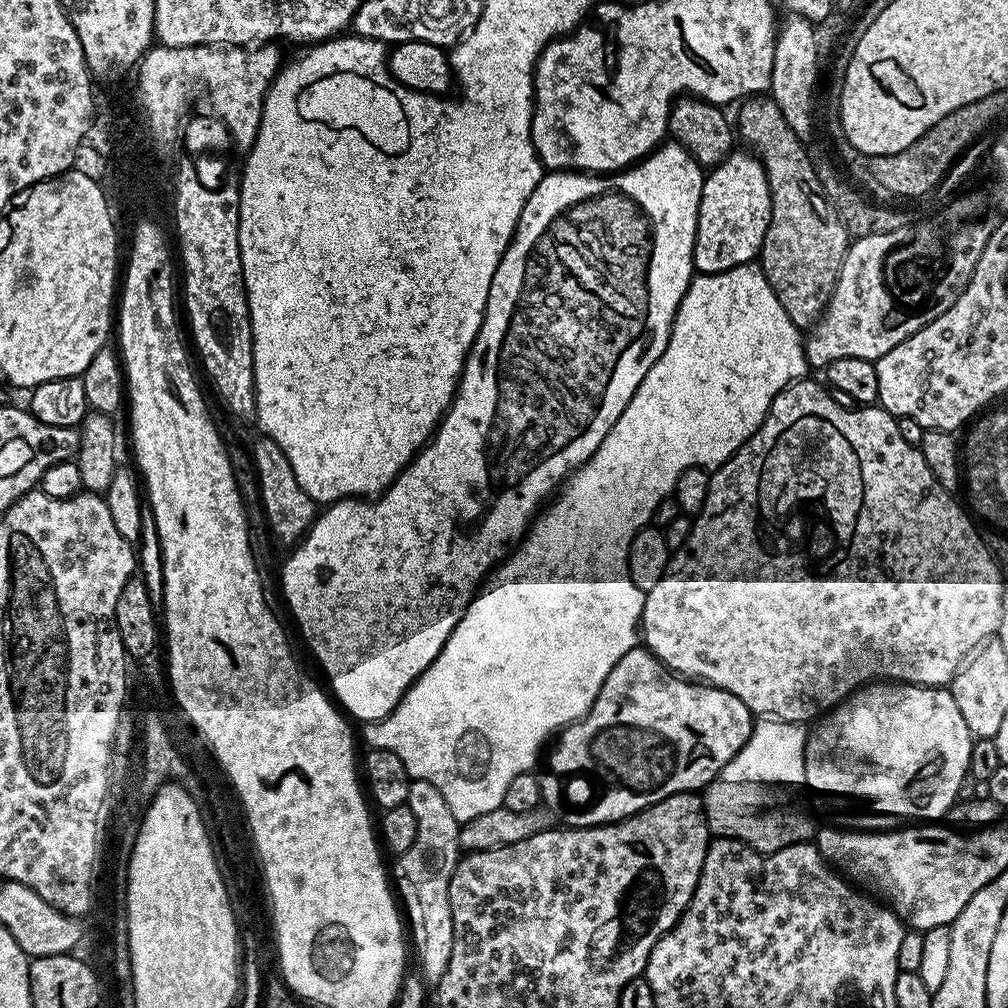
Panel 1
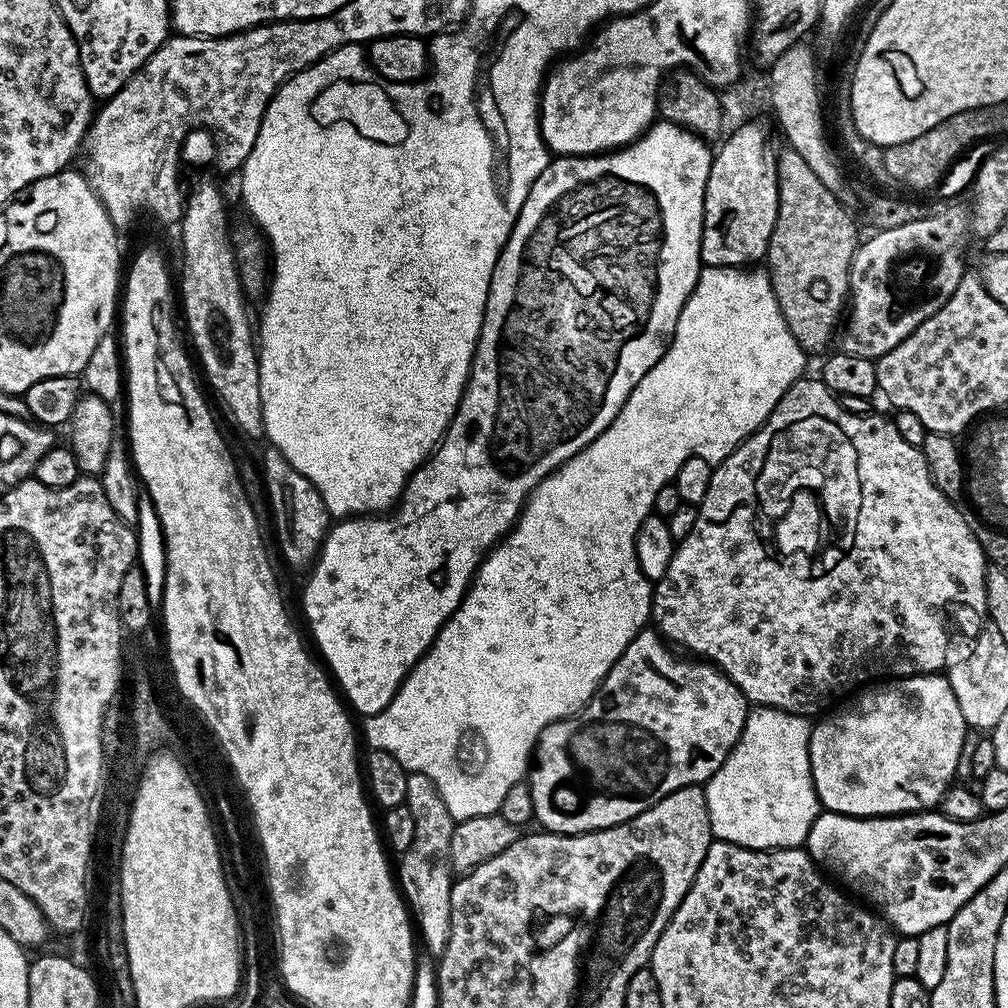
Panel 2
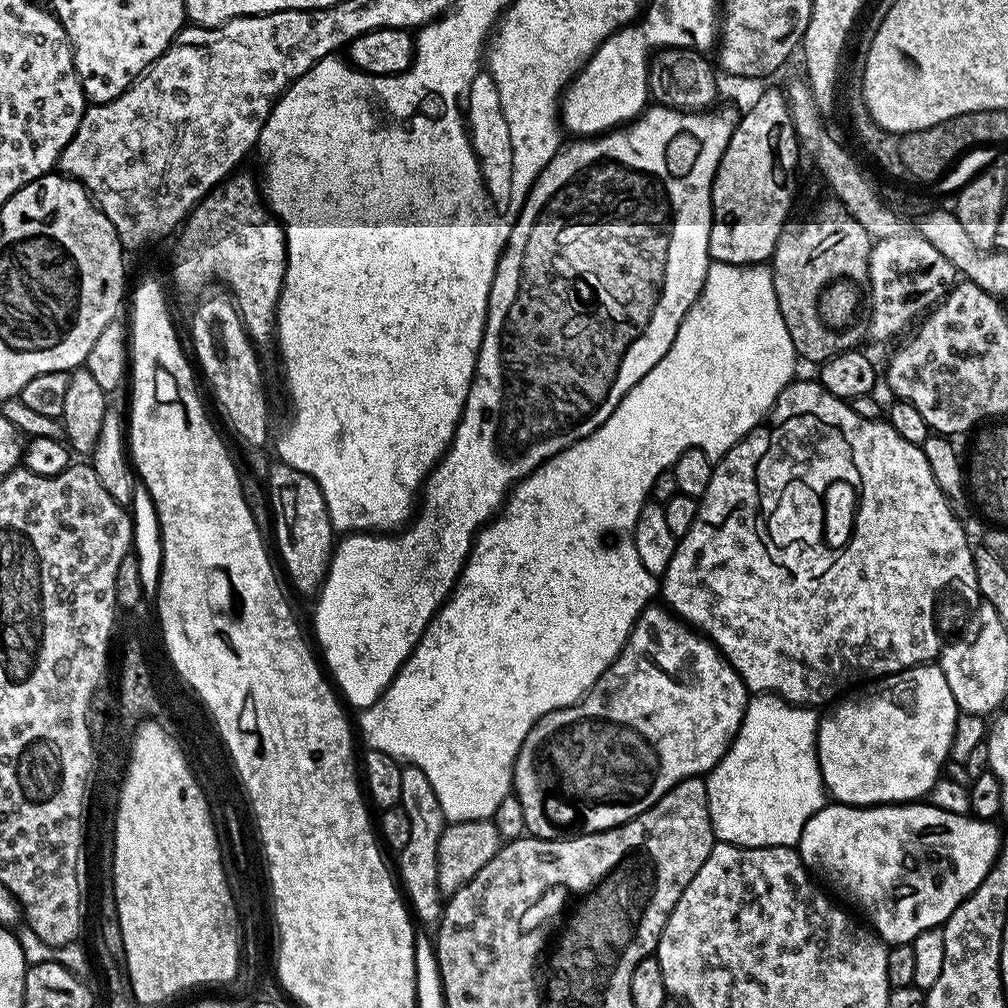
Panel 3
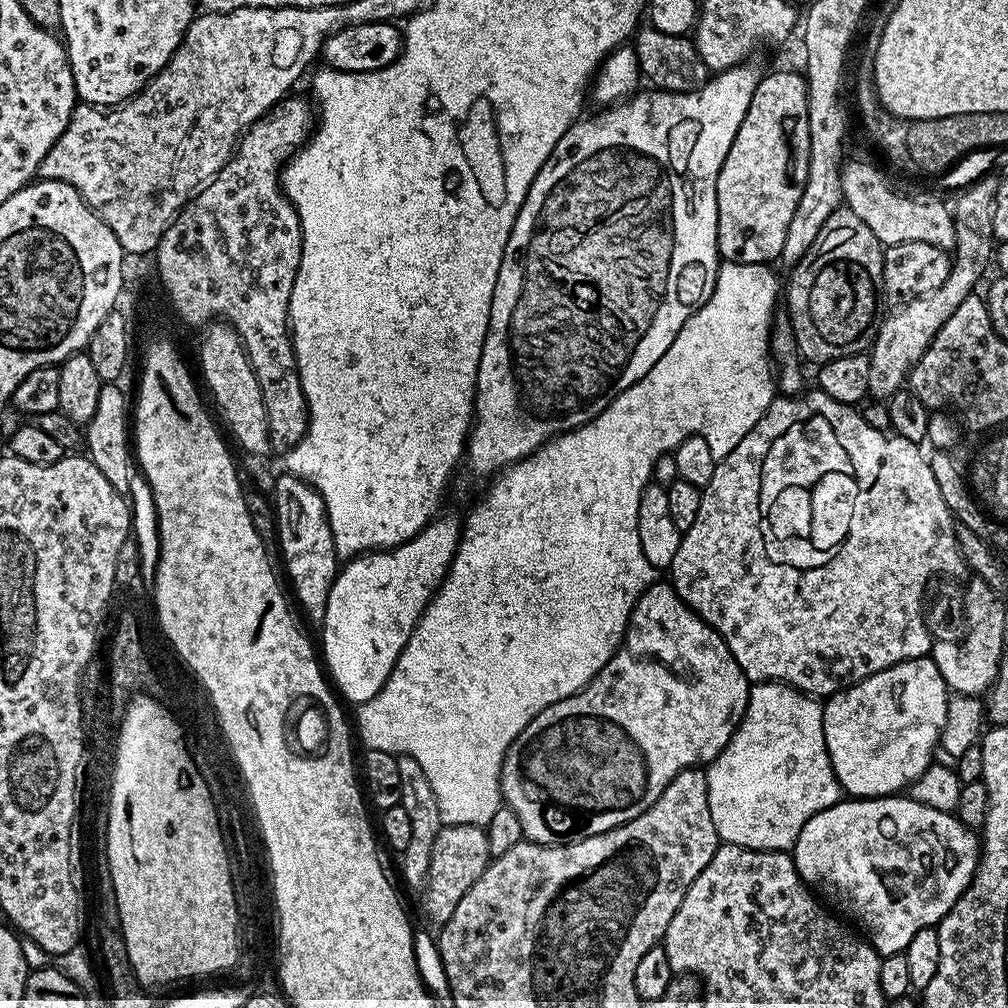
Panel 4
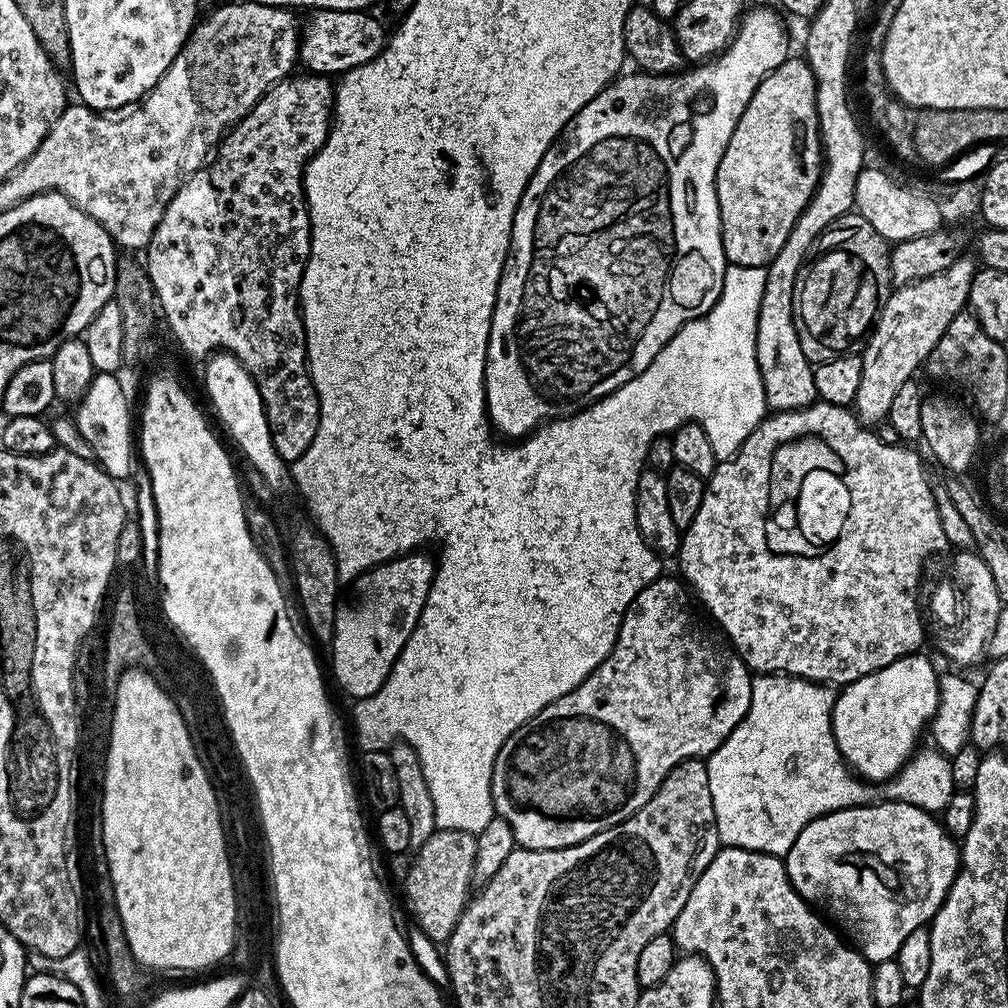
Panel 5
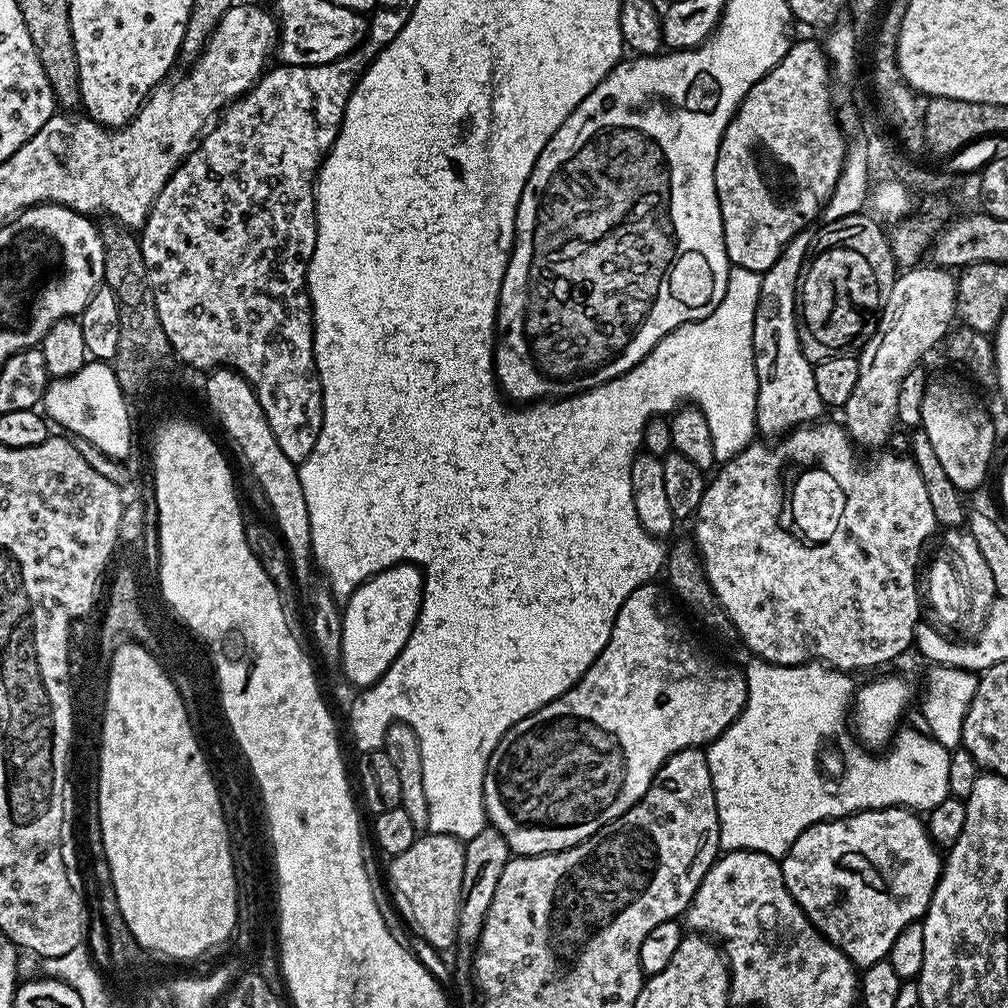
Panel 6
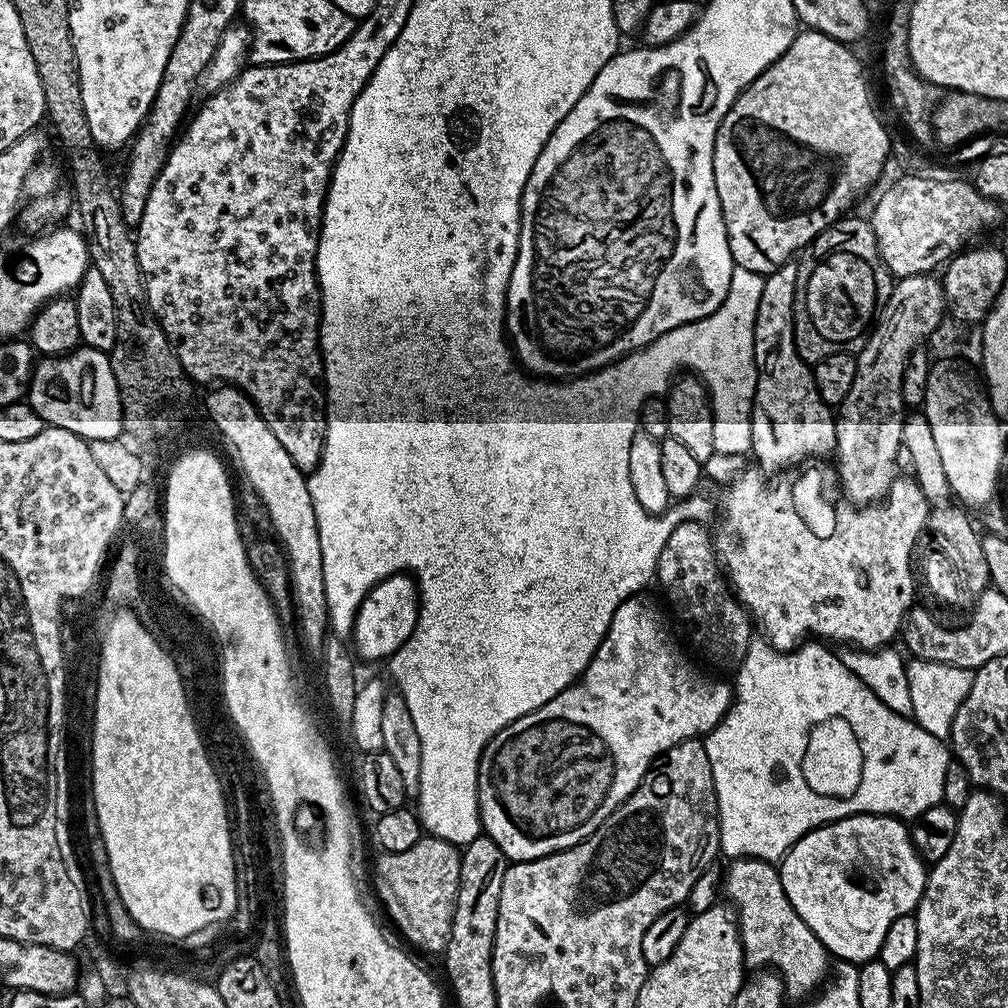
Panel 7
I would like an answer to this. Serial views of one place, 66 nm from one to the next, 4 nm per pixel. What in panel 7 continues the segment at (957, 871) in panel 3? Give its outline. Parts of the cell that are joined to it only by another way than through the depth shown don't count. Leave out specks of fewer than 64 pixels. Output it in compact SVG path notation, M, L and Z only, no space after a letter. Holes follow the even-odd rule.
M848 816L845 820L823 824L807 832L785 854L779 861L778 871L782 890L786 890L786 898L790 898L790 906L794 906L798 918L814 930L829 957L857 966L879 957L890 926L894 926L898 918L915 913L924 893L924 883L928 881L926 862L912 844L909 825L895 816Z

